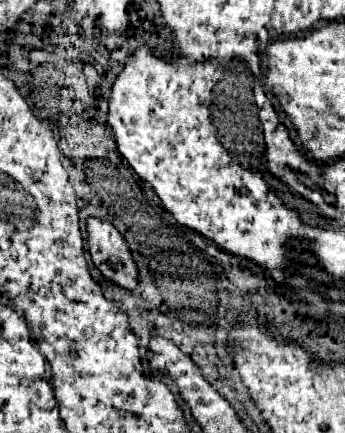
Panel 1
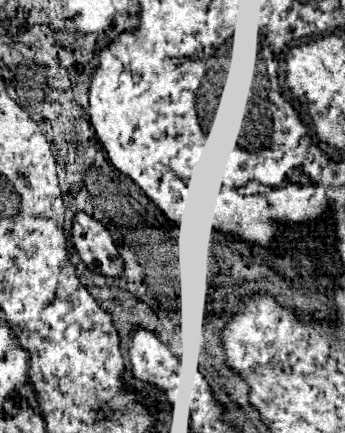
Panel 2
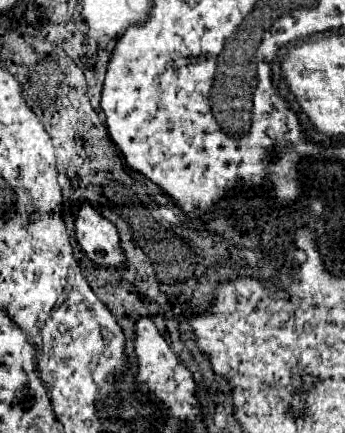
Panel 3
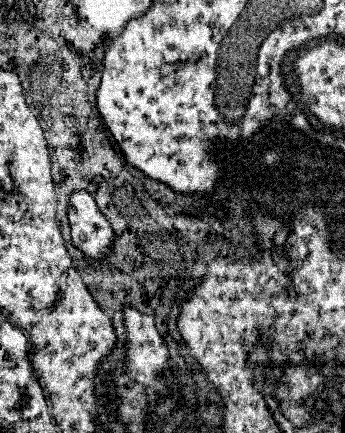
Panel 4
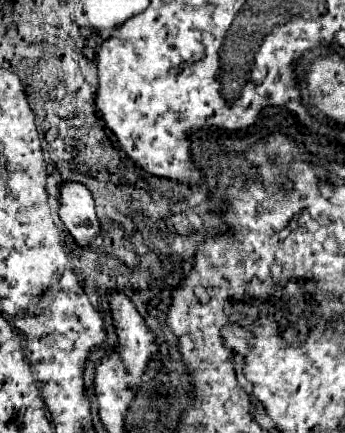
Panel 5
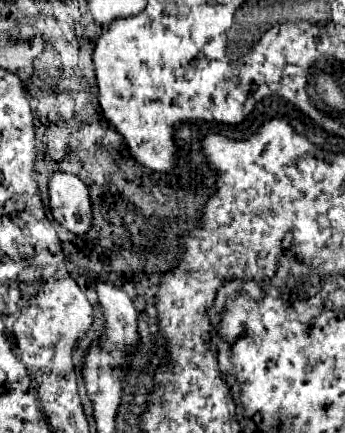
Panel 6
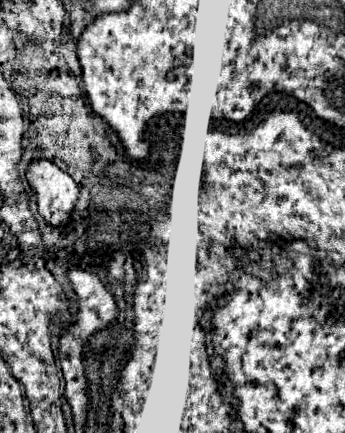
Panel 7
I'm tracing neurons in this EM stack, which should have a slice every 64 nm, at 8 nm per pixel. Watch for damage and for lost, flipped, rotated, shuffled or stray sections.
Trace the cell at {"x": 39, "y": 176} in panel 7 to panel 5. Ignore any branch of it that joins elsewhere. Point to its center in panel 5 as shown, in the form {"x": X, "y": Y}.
{"x": 76, "y": 209}

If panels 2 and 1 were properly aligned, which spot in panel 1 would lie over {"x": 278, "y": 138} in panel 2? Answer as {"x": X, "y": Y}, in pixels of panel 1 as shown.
{"x": 264, "y": 136}

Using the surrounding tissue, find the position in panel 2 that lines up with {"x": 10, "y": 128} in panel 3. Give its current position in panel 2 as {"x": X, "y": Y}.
{"x": 3, "y": 127}

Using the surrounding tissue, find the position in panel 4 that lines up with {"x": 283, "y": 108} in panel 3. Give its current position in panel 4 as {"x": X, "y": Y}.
{"x": 283, "y": 108}

